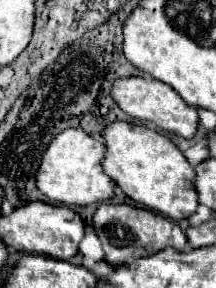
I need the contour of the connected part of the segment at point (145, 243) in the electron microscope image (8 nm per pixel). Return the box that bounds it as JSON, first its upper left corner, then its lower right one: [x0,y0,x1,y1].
[92,204,186,264]

